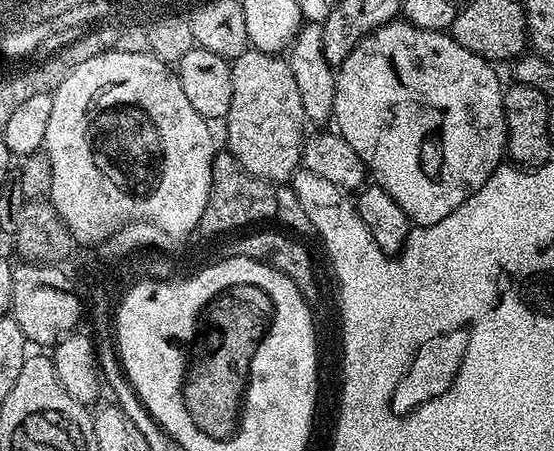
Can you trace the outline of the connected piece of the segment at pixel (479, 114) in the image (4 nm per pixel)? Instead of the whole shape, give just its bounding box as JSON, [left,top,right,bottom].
[333,22,506,225]

